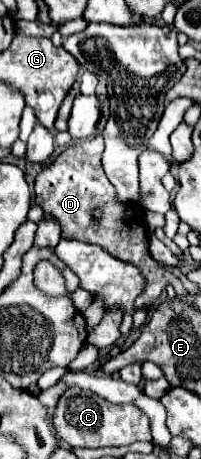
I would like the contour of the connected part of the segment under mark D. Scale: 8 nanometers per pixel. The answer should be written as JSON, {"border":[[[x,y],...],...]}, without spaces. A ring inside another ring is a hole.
{"border":[[[100,134],[90,140],[82,140],[68,146],[52,164],[44,166],[42,172],[36,176],[34,202],[44,210],[44,216],[52,216],[60,224],[62,238],[98,244],[112,256],[136,264],[146,276],[146,292],[138,296],[136,308],[150,308],[168,284],[180,284],[180,280],[150,258],[144,212],[140,212],[136,204],[122,204],[118,200],[114,186],[104,174],[100,162],[102,152],[104,140]]]}

